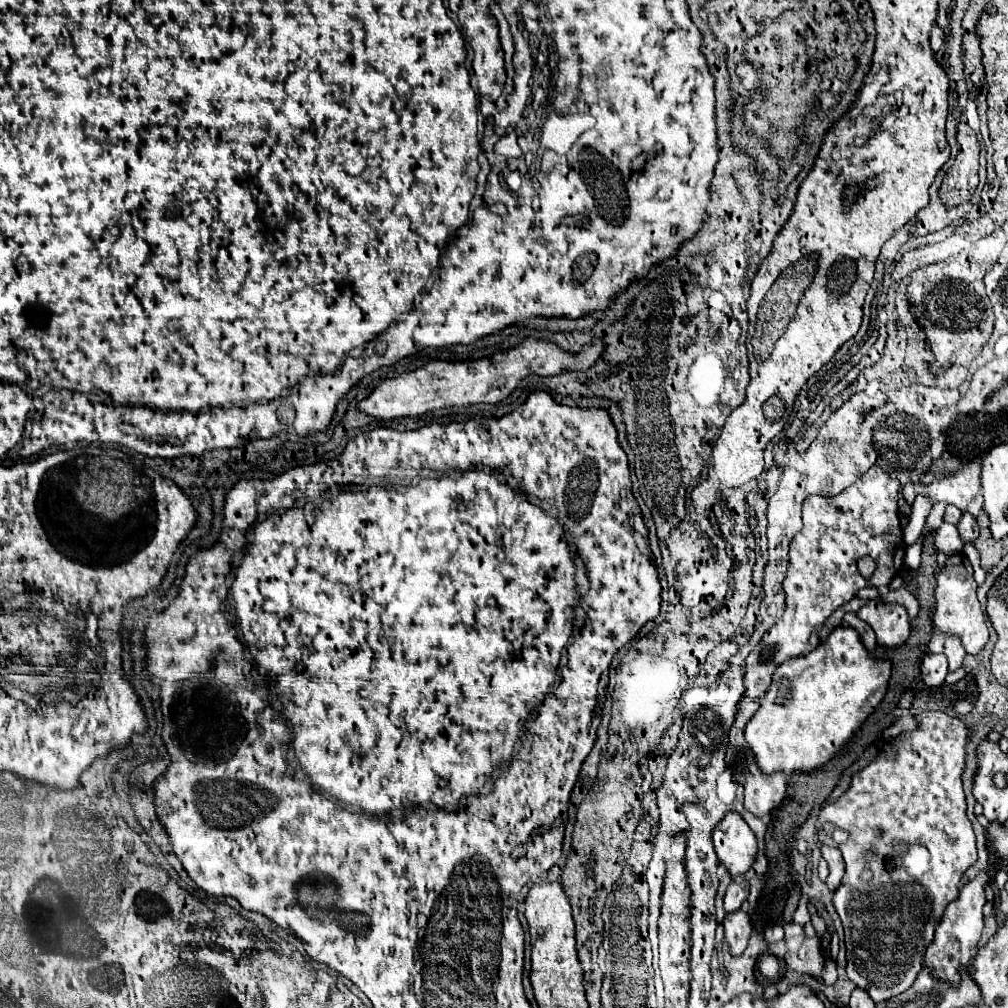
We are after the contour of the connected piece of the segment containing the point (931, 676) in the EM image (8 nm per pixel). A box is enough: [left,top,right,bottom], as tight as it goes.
[921,655,947,687]

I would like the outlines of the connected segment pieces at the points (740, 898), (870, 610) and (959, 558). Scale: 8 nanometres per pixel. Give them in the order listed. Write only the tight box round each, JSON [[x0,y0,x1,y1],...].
[[725,881,749,913],[859,599,911,647],[933,555,989,653]]

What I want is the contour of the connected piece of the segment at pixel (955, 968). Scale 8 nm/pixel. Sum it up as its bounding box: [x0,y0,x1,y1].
[925,867,991,983]

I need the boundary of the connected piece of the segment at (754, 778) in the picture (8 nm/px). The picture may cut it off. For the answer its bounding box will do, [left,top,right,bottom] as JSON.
[725,699,787,819]

